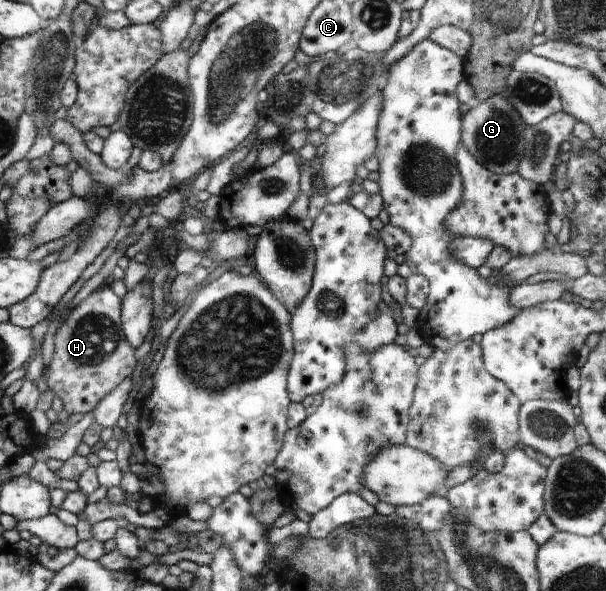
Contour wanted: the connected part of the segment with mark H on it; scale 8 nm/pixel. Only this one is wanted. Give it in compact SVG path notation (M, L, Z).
M100 287L70 311L57 329L55 352L44 377L70 415L92 412L105 395L132 376L136 357L120 321L120 303L123 301L111 288Z

